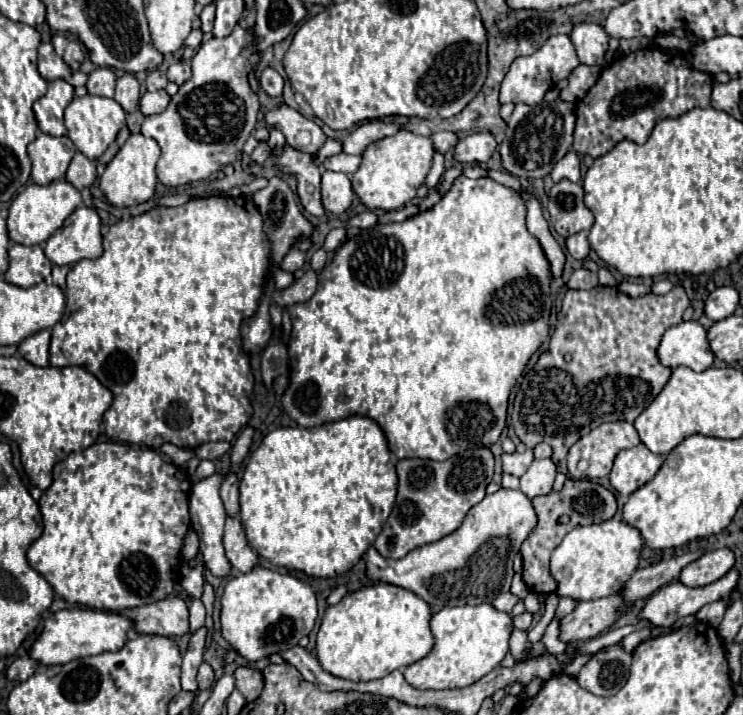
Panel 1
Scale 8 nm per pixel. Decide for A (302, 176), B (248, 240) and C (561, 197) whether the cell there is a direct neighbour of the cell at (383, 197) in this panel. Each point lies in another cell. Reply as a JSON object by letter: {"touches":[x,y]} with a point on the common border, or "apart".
{"A":"apart","B":"apart","C":"apart"}

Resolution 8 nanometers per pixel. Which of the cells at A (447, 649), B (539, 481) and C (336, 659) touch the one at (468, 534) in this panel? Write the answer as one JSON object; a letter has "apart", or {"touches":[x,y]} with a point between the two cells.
{"A":{"touches":[461,605]},"B":{"touches":[525,494]},"C":{"touches":[406,589]}}

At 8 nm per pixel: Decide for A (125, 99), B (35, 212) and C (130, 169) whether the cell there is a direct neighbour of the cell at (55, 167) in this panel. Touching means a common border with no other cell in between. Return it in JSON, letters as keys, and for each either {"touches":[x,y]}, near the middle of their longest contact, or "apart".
{"A":"apart","B":{"touches":[47,183]},"C":"apart"}

